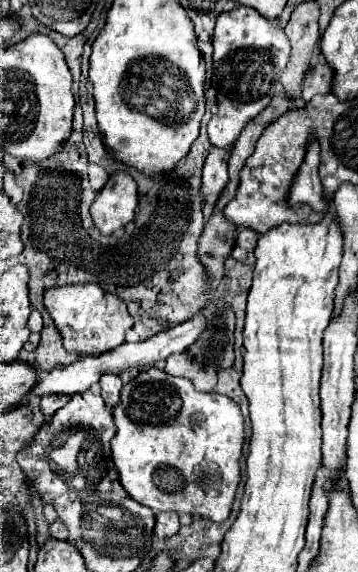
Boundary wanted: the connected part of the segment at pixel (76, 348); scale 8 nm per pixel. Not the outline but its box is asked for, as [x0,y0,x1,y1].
[45,282,133,354]

